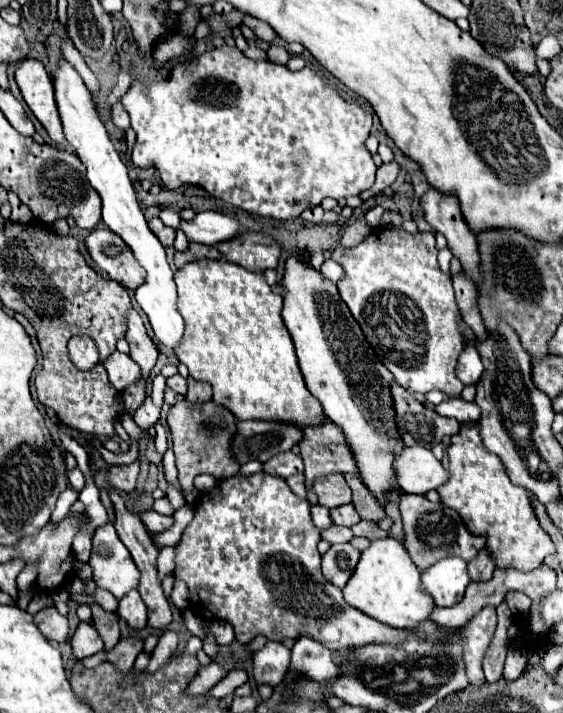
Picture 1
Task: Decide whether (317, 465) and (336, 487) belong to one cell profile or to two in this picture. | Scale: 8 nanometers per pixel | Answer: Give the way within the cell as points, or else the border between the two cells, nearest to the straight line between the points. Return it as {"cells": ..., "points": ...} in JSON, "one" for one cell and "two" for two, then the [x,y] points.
{"cells":"two","points":[[318,505],[317,496],[314,494],[314,491],[312,490],[312,484],[319,477],[328,474],[342,473],[344,475]]}

